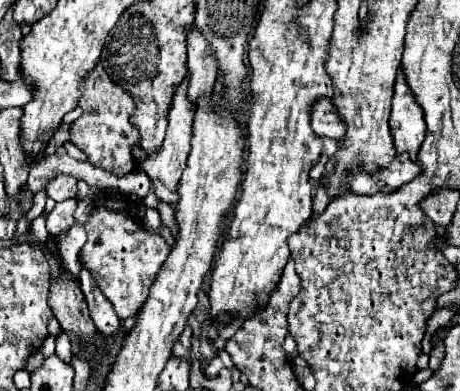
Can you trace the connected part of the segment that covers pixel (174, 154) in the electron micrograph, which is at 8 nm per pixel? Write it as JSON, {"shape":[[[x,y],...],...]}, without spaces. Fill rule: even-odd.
{"shape":[[[182,82],[174,92],[172,106],[170,106],[170,112],[168,112],[168,132],[166,132],[162,150],[158,154],[146,158],[140,166],[148,174],[148,178],[152,180],[156,198],[160,202],[170,204],[172,208],[178,204],[178,182],[180,182],[180,176],[186,168],[186,160],[188,160],[188,154],[190,154],[190,126],[194,122],[194,108],[186,98],[186,84],[188,82]]]}

